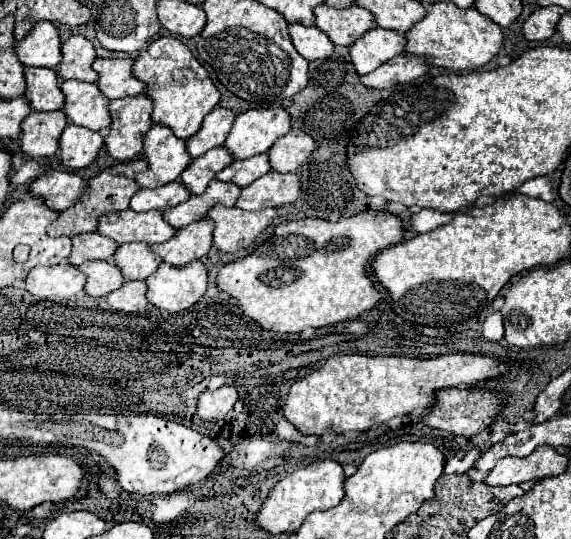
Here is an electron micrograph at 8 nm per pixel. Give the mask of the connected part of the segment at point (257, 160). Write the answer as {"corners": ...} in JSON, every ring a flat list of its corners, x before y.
{"corners":[[255,155,251,159,243,159,243,161,233,161,229,167,221,169,215,179,217,181,225,181,225,183,233,183,239,187,247,187,249,183,253,183,255,179,259,179,261,175,269,173,269,157,267,155]]}

